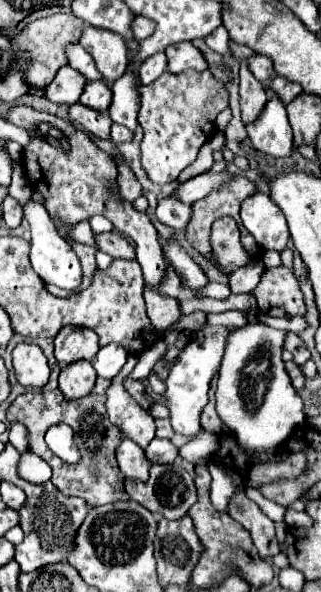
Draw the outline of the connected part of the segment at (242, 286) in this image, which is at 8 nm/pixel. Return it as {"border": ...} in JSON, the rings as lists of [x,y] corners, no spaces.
{"border":[[[260,259],[250,261],[248,265],[232,271],[228,275],[228,285],[232,293],[252,293],[252,289],[260,281],[260,271],[264,271],[264,265]]]}

